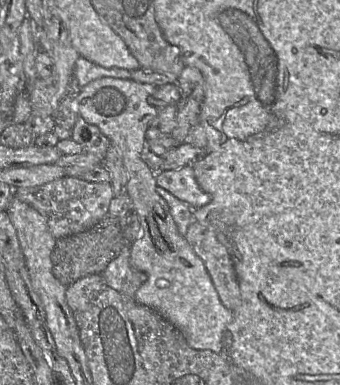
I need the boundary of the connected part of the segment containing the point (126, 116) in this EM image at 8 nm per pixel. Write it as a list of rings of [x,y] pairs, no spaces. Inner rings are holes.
[[[103,77],[81,88],[73,100],[73,107],[78,115],[87,123],[96,125],[111,141],[120,152],[128,174],[128,195],[142,226],[141,236],[130,244],[130,267],[147,275],[147,280],[135,293],[136,302],[172,323],[193,349],[222,354],[224,332],[234,314],[221,302],[204,262],[179,233],[167,202],[157,192],[156,174],[142,159],[142,153],[147,149],[146,131],[160,111],[148,102],[157,87]]]

